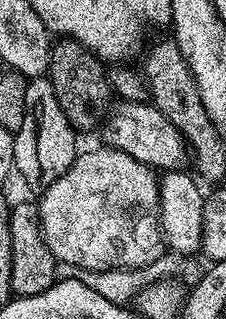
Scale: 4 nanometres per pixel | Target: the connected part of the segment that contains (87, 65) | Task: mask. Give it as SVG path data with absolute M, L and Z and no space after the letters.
M56 38L51 45L46 78L51 80L53 93L57 97L57 105L61 105L65 117L71 122L71 126L75 128L76 132L83 133L83 131L89 130L94 123L96 126L97 120L104 108L108 106L113 92L107 85L104 64L96 59L93 52L82 47L76 39Z

